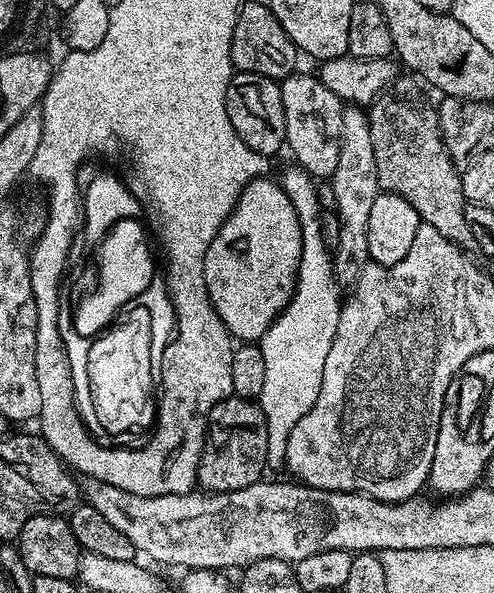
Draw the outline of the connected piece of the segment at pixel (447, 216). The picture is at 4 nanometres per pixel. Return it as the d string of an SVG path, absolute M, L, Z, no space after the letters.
M392 93L381 94L366 111L381 188L404 195L418 209L423 222L438 229L451 243L467 248L472 243L472 234L470 225L466 225L461 172L444 144L437 108L427 107L416 99L388 94Z

